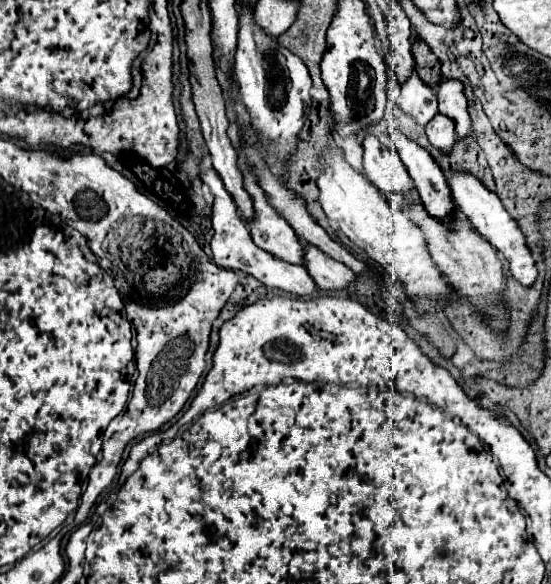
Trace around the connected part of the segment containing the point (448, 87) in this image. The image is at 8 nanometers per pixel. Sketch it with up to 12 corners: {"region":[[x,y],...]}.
{"region":[[457,78],[437,86],[439,112],[455,120],[457,136],[471,134],[465,86]]}

